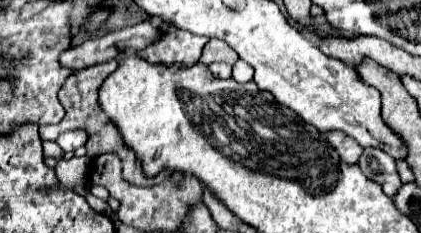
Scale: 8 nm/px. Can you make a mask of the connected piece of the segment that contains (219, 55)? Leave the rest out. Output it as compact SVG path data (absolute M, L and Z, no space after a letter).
M210 39L202 51L202 57L200 57L200 63L202 65L210 65L214 61L224 61L228 65L234 65L238 61L238 53L234 53L234 49L230 49L226 45L226 41L220 41L220 39Z

